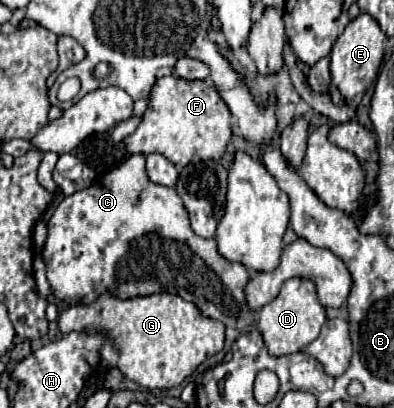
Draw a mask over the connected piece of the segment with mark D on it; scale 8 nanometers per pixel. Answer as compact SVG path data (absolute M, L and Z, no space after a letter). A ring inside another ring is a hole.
M289 278L283 284L279 296L259 310L257 328L269 348L269 354L271 356L285 356L285 354L301 352L303 346L311 344L319 336L321 326L325 322L327 322L325 308L321 306L321 302L317 298L315 284L307 278Z

